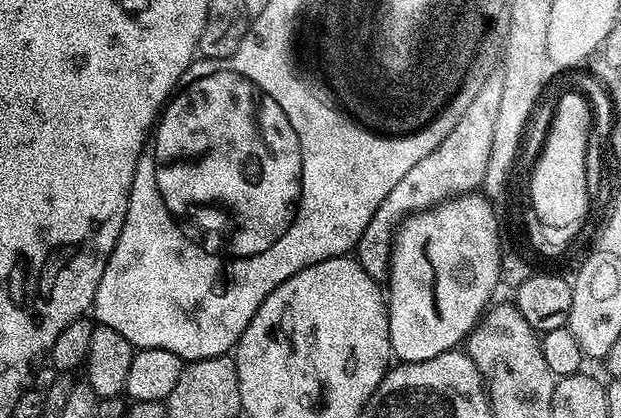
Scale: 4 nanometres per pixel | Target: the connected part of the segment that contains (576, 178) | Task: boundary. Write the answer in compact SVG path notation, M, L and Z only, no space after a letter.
M563 91L542 151L532 164L532 171L536 174L535 202L541 221L546 222L550 230L570 230L577 221L587 219L586 211L592 197L586 192L585 152L591 135L589 102L578 92Z

